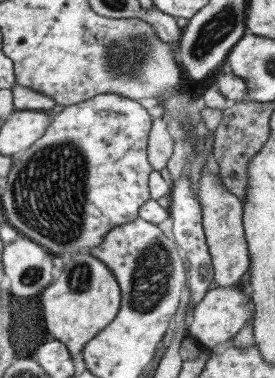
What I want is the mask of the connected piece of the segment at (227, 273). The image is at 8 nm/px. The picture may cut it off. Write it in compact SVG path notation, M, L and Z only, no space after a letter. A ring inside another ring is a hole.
M215 160L205 163L199 195L201 196L200 202L204 206L203 225L205 226L205 235L216 269L215 282L218 287L238 285L243 276L249 272L252 262L245 235L245 226L243 225L243 201L227 189L221 179Z

